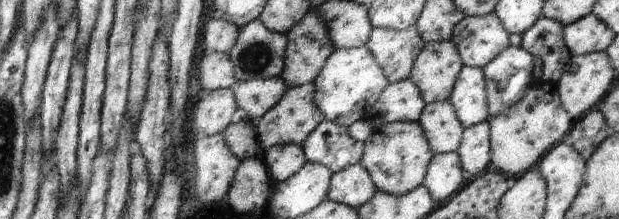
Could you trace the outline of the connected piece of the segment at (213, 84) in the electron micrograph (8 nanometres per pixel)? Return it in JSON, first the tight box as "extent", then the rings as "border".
{"extent":[199,51,236,91],"border":[[[209,51],[199,65],[200,85],[203,90],[216,91],[229,88],[236,81],[233,63],[228,54]]]}

